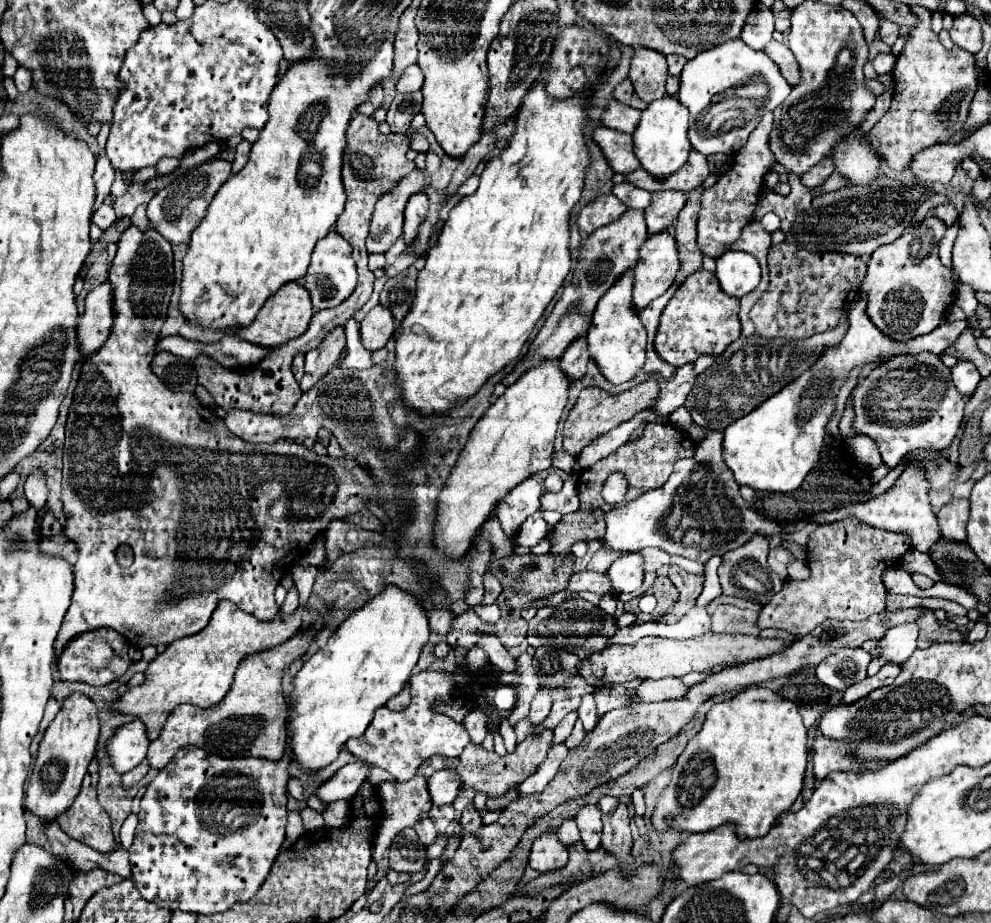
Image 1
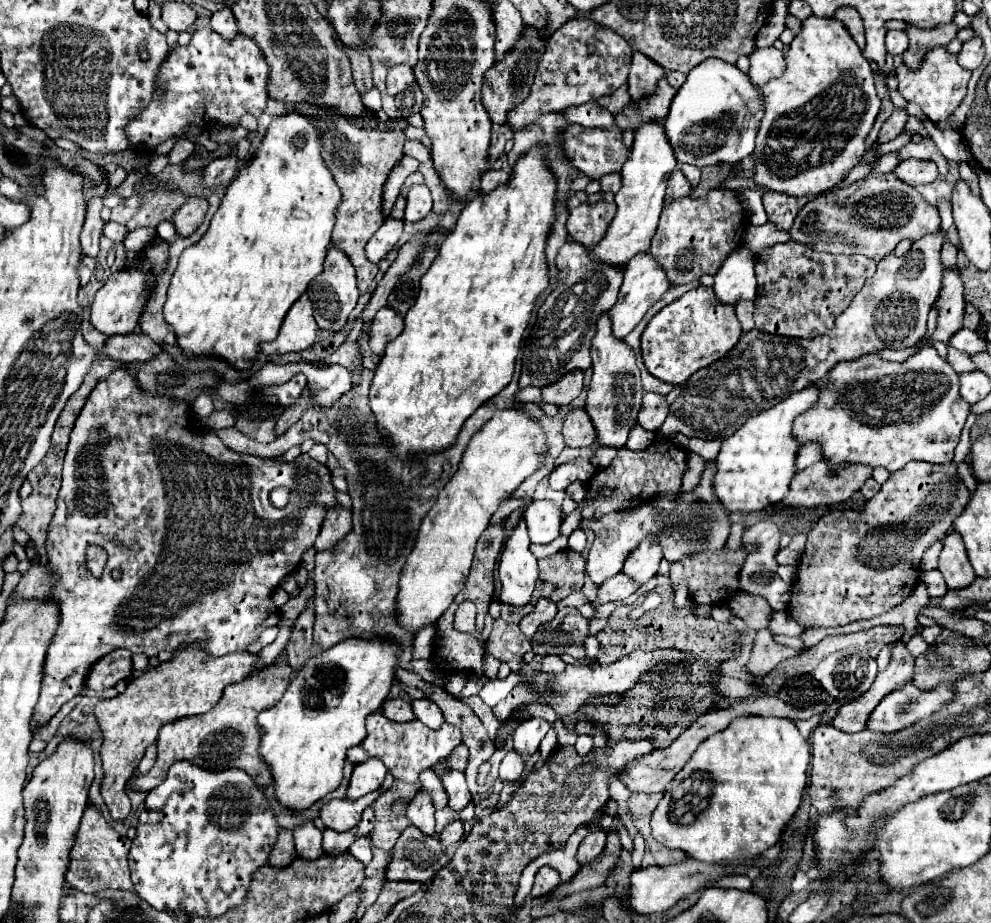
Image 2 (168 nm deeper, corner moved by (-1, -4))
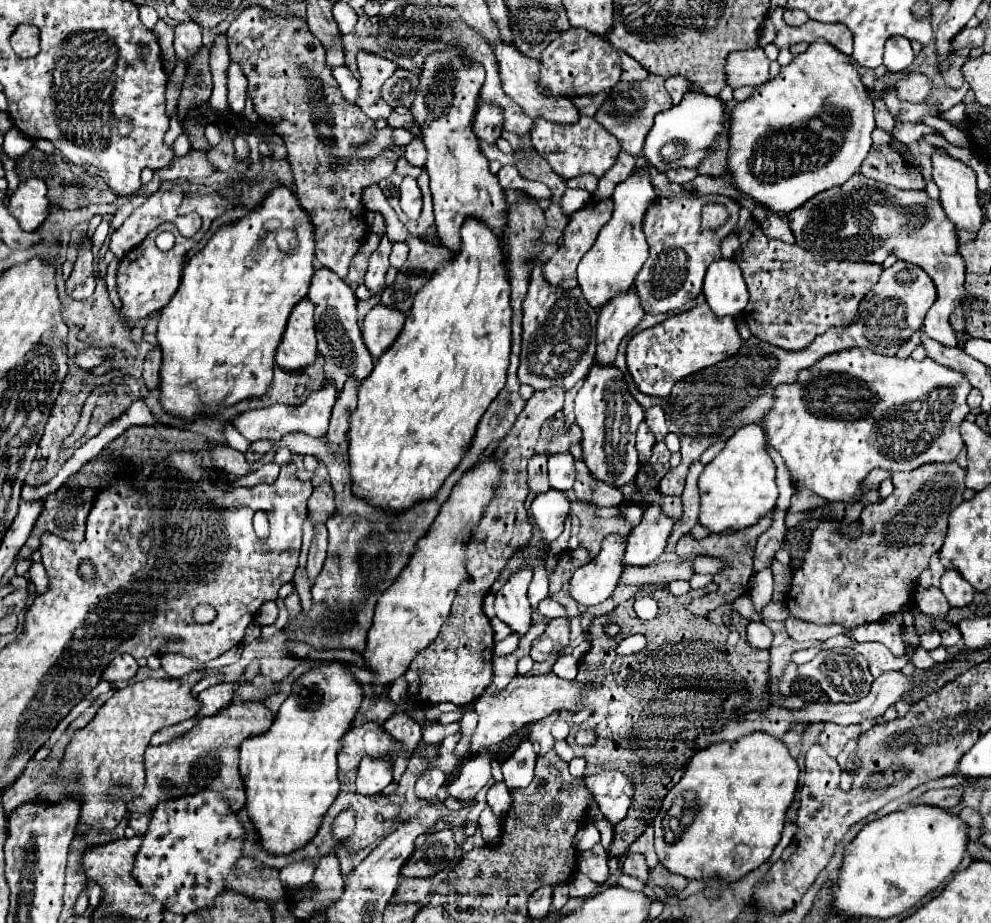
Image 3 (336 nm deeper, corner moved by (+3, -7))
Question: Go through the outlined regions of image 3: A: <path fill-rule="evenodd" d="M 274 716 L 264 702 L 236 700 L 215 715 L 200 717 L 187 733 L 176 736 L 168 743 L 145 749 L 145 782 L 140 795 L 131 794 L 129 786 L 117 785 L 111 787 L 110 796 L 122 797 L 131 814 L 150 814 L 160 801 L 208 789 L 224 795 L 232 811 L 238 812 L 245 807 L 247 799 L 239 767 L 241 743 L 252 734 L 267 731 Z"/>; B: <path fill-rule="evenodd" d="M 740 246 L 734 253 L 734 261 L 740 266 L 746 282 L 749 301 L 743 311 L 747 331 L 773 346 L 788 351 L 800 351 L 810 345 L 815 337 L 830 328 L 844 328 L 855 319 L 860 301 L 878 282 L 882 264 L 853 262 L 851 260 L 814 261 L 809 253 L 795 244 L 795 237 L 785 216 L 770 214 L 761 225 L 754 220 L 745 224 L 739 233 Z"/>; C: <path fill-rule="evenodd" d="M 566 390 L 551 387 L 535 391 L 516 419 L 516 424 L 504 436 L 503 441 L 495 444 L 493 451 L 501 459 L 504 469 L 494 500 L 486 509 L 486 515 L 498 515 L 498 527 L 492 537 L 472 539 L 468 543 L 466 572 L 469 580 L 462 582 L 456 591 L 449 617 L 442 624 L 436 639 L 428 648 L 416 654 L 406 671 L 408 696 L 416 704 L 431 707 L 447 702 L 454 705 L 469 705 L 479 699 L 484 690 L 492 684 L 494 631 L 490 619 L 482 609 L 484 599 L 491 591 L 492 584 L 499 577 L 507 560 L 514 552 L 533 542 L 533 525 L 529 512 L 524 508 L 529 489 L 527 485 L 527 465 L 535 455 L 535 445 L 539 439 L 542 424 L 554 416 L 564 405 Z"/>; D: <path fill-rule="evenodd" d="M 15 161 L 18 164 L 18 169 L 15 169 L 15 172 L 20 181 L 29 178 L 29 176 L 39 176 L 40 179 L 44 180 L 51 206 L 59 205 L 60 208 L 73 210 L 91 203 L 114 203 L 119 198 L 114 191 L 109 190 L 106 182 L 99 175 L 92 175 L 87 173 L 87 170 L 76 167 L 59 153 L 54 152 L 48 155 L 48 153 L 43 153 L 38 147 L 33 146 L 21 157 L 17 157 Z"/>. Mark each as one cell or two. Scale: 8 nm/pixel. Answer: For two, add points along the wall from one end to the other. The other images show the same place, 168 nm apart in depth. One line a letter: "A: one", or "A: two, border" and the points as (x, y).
A: one
B: two, border (760, 225), (760, 229), (770, 238), (794, 243)
C: one
D: one

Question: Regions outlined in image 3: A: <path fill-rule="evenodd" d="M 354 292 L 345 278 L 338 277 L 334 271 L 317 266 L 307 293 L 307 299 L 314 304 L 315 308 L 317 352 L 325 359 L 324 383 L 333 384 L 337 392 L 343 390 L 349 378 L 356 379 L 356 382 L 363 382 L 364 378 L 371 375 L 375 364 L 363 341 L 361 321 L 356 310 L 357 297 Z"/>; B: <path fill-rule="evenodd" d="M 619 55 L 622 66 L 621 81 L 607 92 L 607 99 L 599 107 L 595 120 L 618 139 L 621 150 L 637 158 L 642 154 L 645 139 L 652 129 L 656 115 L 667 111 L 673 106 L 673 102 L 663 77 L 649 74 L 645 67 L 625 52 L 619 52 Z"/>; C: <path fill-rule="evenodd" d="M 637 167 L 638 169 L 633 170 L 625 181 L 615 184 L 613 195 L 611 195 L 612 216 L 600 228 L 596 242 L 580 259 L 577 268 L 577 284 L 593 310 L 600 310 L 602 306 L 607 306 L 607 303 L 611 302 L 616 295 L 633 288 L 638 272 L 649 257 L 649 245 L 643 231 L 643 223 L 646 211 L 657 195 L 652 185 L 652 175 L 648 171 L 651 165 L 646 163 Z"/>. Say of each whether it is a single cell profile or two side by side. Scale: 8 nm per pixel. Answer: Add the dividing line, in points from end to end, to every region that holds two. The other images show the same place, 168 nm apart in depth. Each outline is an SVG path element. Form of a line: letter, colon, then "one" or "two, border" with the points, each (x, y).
A: one
B: two, border (648, 73), (641, 80), (631, 82), (621, 80)
C: one

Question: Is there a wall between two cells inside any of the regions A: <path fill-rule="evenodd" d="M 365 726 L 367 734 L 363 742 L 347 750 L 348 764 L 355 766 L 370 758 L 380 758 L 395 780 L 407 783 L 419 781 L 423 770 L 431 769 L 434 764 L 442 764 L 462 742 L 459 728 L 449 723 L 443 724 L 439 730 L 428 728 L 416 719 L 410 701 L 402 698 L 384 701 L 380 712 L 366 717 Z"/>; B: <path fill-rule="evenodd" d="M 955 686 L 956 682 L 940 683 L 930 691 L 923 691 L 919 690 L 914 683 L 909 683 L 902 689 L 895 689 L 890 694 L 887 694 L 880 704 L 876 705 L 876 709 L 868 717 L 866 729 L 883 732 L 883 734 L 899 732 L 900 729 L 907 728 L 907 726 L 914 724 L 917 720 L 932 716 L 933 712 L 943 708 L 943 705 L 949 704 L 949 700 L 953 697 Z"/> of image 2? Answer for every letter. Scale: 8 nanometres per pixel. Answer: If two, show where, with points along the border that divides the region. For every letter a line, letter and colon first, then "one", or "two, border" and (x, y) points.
A: two, border (380, 712), (393, 721), (400, 723), (415, 719)
B: one

